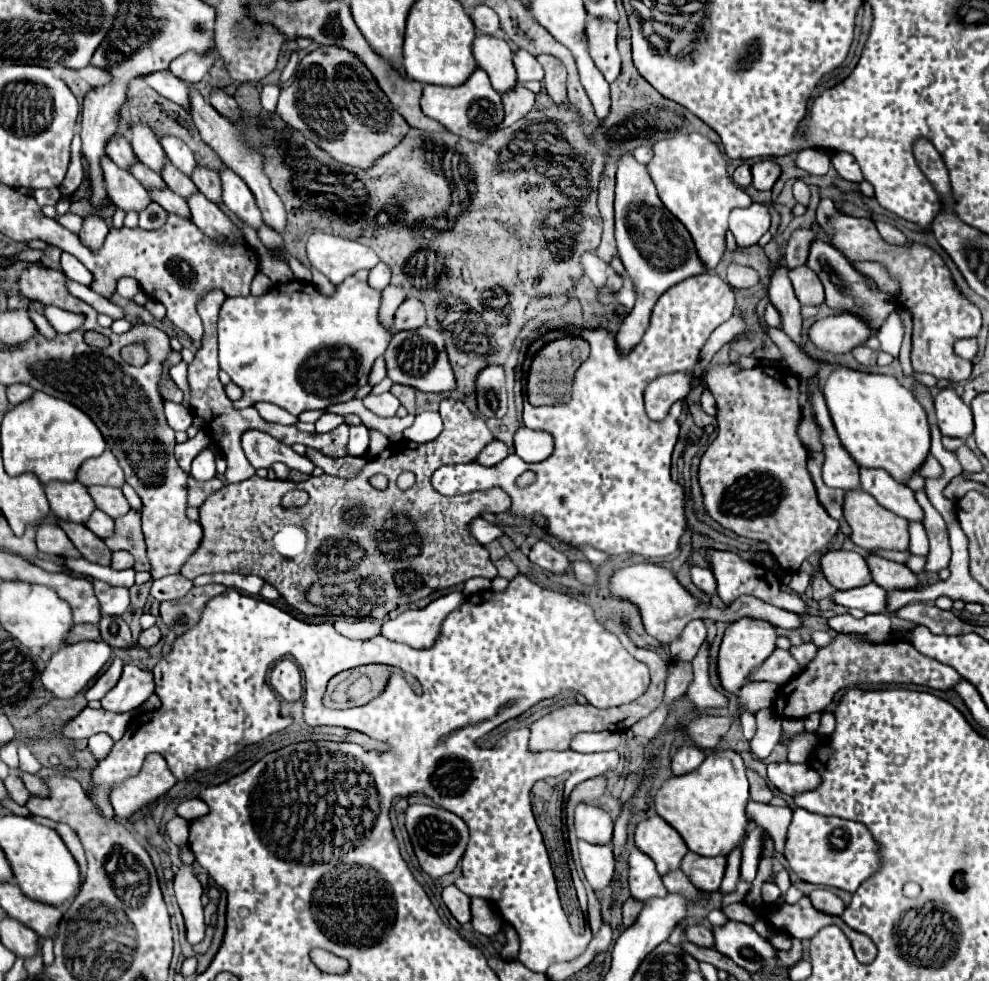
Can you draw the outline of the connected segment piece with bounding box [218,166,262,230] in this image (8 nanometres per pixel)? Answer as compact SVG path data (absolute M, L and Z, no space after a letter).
M222 166L218 170L220 180L222 180L222 200L224 204L238 216L242 218L248 226L252 228L260 228L262 224L262 216L260 210L256 208L256 200L250 192L250 188L246 186L246 182L232 172L228 166Z

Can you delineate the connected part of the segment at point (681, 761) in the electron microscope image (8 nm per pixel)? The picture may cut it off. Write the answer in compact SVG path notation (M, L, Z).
M682 744L674 752L674 756L672 756L672 772L676 776L692 772L692 770L696 770L702 764L704 758L706 758L706 752L700 750L698 746L694 746L694 744Z

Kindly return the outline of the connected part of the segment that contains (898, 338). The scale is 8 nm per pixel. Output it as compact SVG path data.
M892 312L890 318L884 322L884 326L880 328L878 340L888 350L888 354L892 354L894 358L898 358L898 348L902 344L902 334L904 334L902 320L900 320L900 316L896 312Z

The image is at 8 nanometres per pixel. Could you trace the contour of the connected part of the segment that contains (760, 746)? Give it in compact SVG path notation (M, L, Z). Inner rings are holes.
M772 708L762 709L756 714L756 724L758 730L754 735L754 740L750 742L750 750L760 758L766 760L774 746L780 744L782 740L782 724L780 716Z

